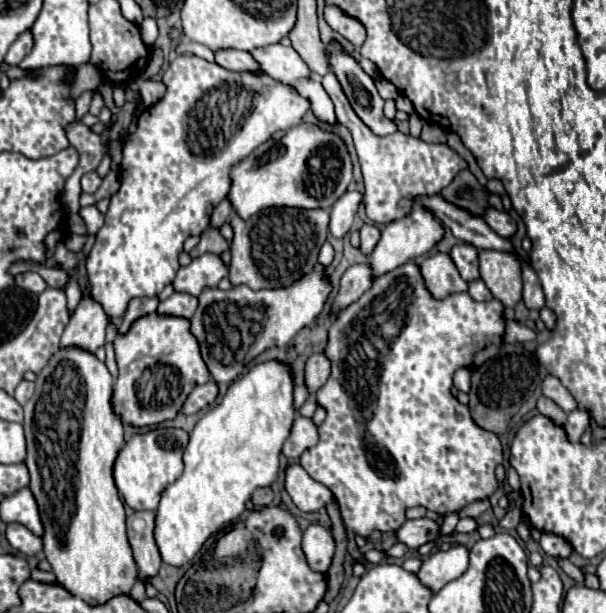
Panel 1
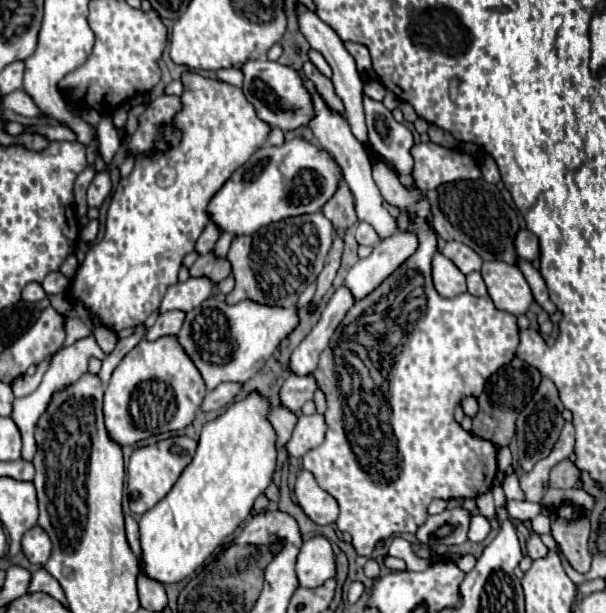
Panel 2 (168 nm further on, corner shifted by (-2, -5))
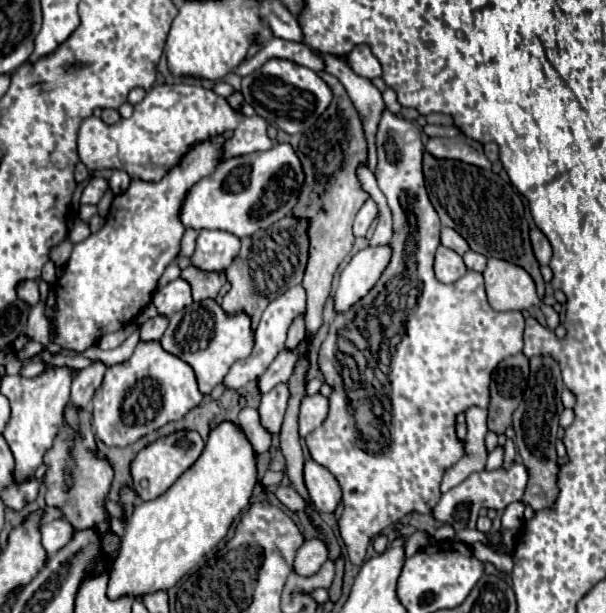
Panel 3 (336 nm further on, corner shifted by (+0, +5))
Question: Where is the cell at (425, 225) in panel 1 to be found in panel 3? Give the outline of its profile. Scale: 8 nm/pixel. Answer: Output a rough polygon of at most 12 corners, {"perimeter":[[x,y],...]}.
{"perimeter":[[367,246],[343,268],[335,312],[351,308],[379,280],[391,246]]}

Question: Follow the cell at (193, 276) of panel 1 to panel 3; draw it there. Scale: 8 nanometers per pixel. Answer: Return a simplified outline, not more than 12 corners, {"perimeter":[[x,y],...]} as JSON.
{"perimeter":[[183,278],[165,284],[153,296],[157,312],[173,312],[193,302]]}

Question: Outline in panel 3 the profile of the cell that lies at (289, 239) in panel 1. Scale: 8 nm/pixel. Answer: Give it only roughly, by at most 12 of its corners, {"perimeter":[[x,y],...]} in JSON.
{"perimeter":[[285,216],[241,238],[225,312],[249,312],[301,284],[309,220]]}

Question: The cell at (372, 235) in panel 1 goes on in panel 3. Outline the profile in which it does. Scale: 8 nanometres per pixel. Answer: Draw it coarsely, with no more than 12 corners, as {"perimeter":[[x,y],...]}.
{"perimeter":[[367,200],[357,212],[353,234],[365,236],[377,216],[377,206]]}

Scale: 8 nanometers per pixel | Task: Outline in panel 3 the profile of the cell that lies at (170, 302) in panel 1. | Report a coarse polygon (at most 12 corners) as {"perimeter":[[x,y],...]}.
{"perimeter":[[149,318],[141,326],[141,340],[161,340],[169,318]]}

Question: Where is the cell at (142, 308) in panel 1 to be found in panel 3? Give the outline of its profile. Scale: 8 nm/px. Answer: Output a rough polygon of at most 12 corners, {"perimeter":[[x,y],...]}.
{"perimeter":[[101,360],[79,370],[71,402],[85,408],[101,386],[107,366]]}

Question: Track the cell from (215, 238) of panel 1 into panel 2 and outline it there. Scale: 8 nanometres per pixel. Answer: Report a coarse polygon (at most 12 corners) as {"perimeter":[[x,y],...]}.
{"perimeter":[[209,252],[195,260],[189,274],[217,284],[231,274],[231,264]]}

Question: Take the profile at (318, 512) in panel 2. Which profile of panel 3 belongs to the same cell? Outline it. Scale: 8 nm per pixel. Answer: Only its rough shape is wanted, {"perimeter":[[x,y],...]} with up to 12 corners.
{"perimeter":[[307,458],[303,474],[317,512],[335,512],[341,488],[331,472]]}

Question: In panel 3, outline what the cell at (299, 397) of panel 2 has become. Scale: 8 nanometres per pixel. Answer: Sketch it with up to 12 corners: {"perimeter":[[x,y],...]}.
{"perimeter":[[287,382],[263,394],[259,416],[279,434],[289,398]]}

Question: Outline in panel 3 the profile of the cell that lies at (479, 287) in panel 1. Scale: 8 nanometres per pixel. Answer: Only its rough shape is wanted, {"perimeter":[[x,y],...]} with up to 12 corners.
{"perimeter":[[471,250],[463,256],[465,266],[483,272],[487,258]]}

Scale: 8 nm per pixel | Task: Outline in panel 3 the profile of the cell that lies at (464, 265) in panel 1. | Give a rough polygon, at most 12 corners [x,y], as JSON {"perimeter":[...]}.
{"perimeter":[[451,228],[441,230],[441,244],[461,256],[469,244]]}

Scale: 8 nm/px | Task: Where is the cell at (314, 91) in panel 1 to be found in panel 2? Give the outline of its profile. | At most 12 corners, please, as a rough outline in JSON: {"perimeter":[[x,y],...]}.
{"perimeter":[[311,80],[317,144],[341,166],[359,220],[381,240],[397,232],[361,142],[327,110]]}

